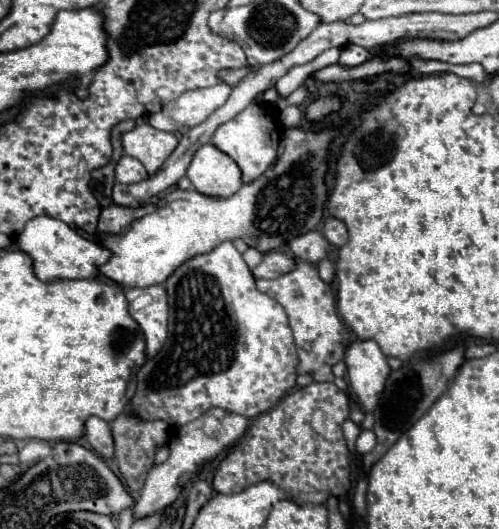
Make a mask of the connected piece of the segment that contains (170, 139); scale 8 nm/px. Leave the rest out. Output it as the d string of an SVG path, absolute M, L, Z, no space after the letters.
M148 123L136 125L132 131L122 135L122 147L124 153L138 159L148 175L154 175L160 165L166 161L166 157L176 149L178 139L174 133L158 131Z

